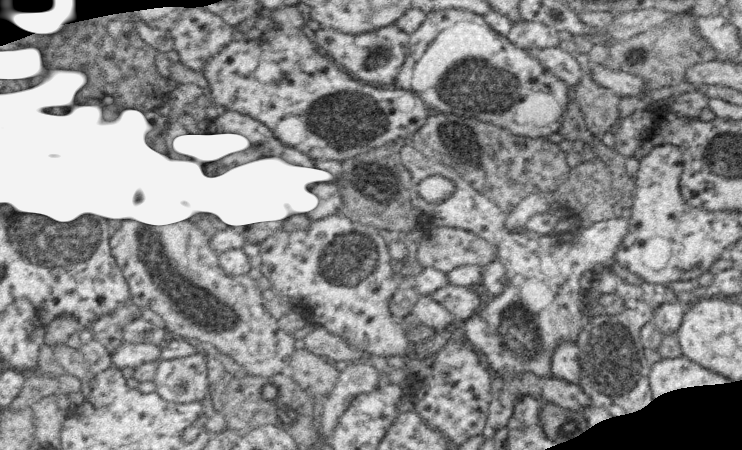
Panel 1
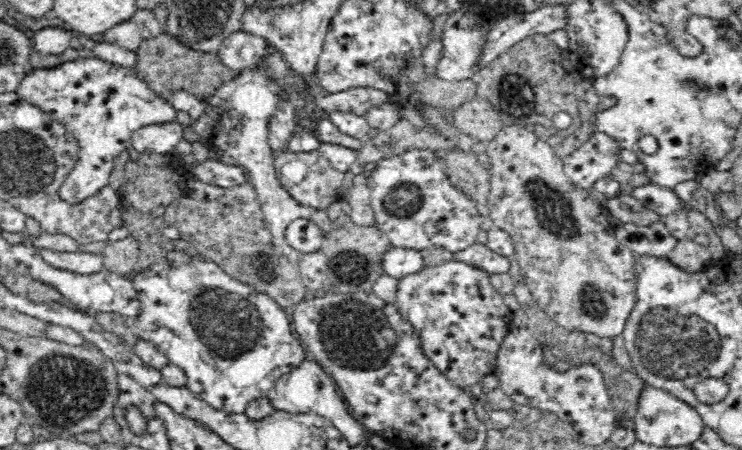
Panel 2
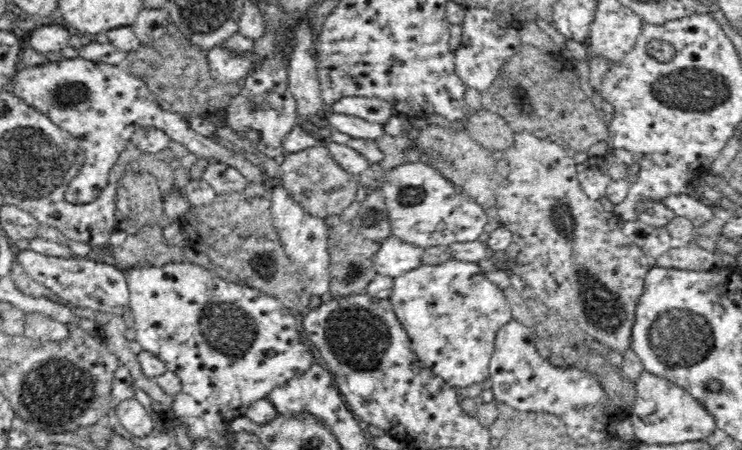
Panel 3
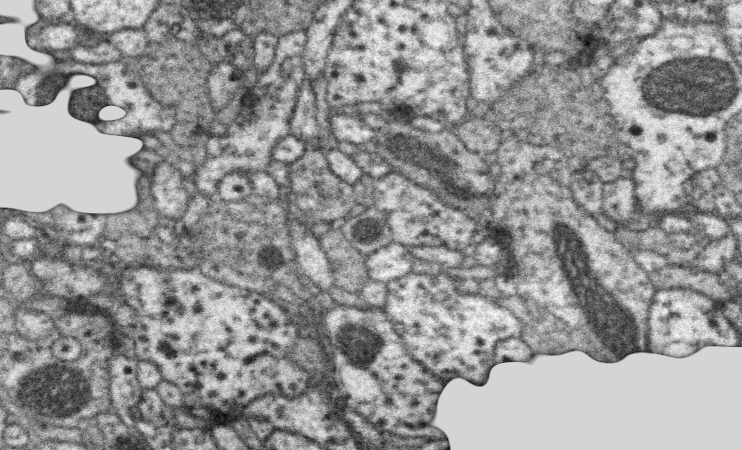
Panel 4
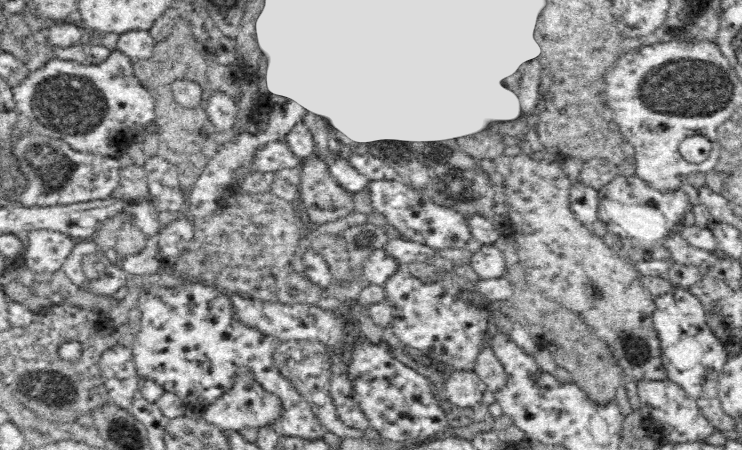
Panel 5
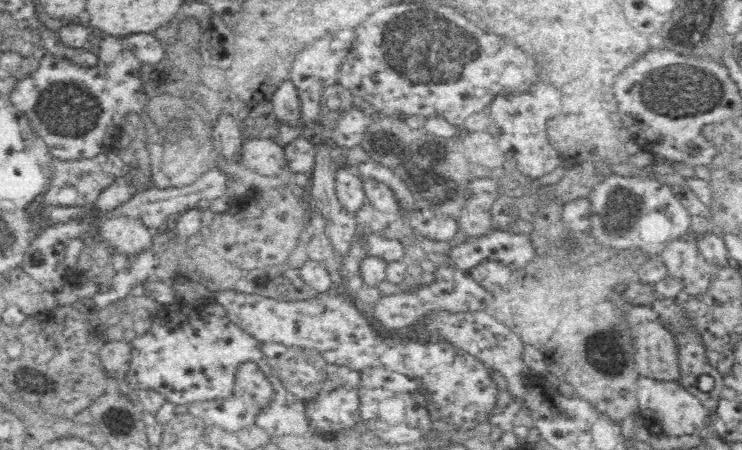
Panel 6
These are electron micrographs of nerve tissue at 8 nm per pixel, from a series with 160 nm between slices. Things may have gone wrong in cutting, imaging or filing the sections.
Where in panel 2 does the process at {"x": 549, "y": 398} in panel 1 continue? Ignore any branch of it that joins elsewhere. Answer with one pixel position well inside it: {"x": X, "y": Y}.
{"x": 299, "y": 32}

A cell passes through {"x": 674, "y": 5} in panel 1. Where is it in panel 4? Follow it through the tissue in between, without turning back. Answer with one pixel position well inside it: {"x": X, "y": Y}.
{"x": 58, "y": 393}

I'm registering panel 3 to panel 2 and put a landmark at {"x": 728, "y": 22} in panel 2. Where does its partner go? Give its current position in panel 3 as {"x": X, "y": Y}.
{"x": 725, "y": 29}

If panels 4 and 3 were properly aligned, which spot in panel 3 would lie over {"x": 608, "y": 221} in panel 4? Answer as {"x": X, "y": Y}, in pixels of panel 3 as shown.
{"x": 611, "y": 216}

